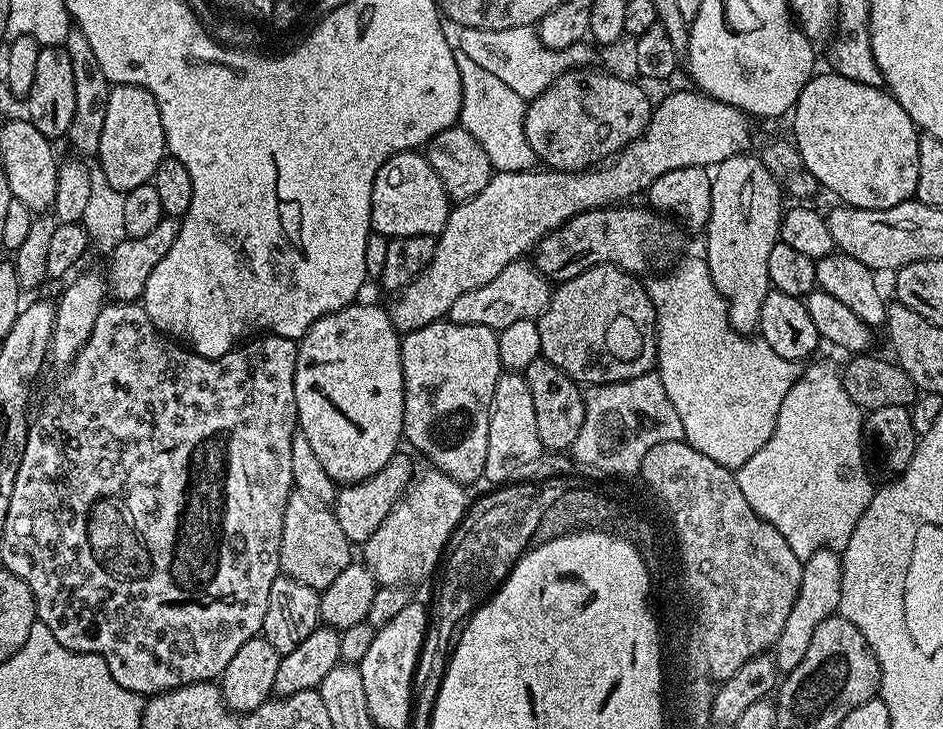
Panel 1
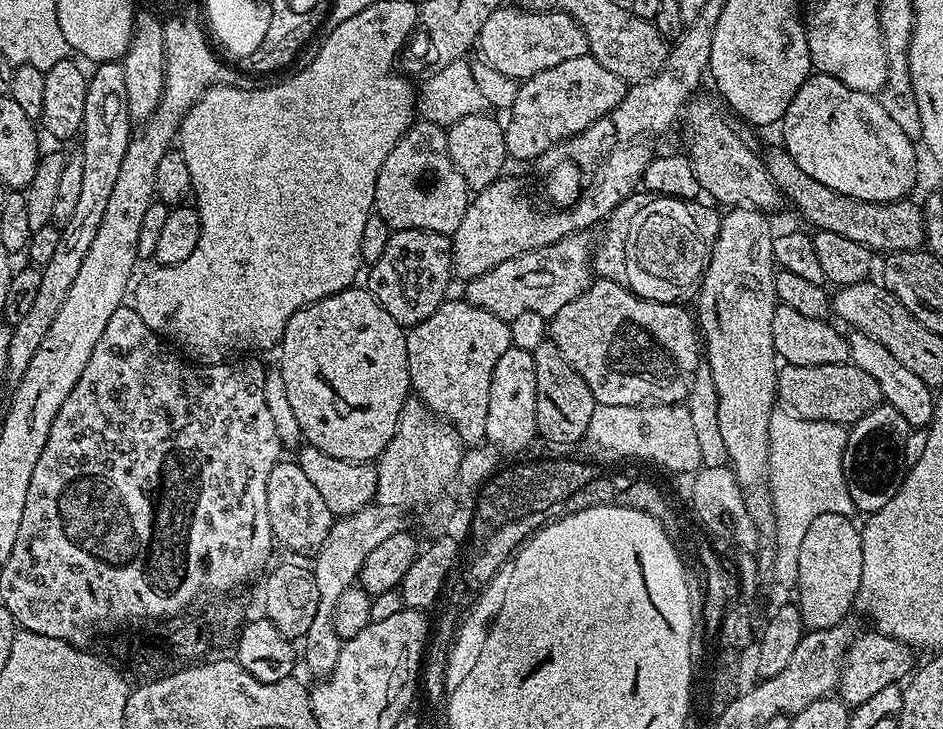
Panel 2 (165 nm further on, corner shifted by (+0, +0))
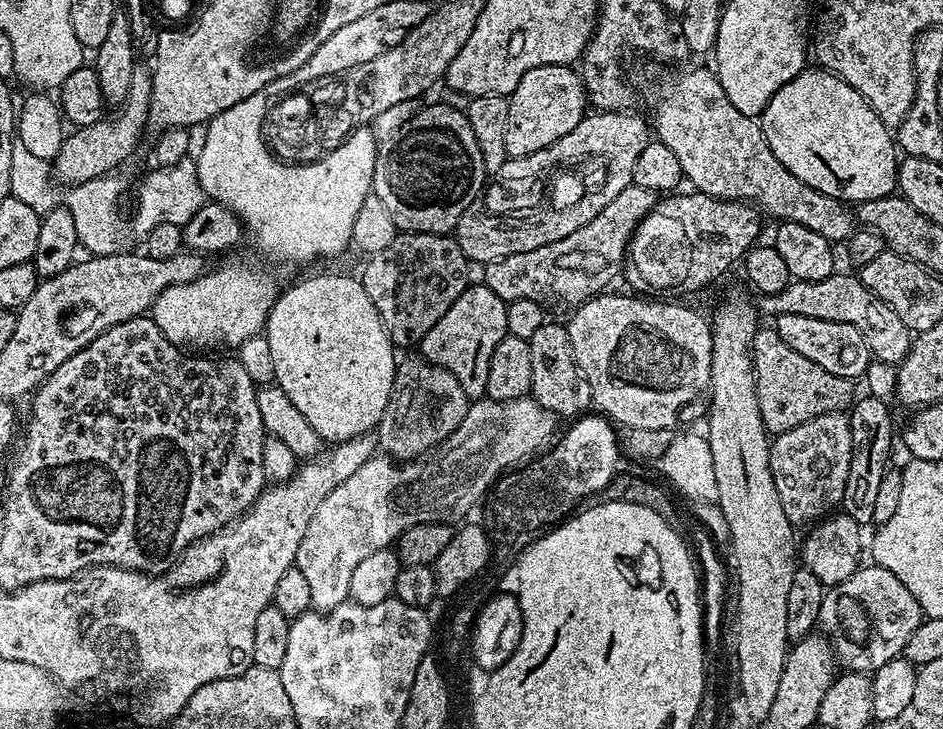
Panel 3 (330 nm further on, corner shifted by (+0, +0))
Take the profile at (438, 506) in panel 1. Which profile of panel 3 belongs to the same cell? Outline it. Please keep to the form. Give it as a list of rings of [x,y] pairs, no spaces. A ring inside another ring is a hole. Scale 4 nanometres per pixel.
[[[419,354],[412,355],[409,360],[401,359],[396,365],[390,402],[386,402],[386,410],[378,425],[379,447],[397,462],[415,460],[417,456],[440,447],[460,425],[470,403],[454,374],[431,364]]]

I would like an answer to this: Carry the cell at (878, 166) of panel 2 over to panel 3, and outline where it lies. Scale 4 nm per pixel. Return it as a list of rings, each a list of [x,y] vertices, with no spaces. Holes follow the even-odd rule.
[[[805,70],[790,82],[786,82],[786,86],[782,86],[782,90],[778,90],[778,94],[774,94],[774,98],[770,98],[766,110],[758,117],[758,123],[764,132],[766,142],[770,146],[770,150],[774,150],[774,158],[778,158],[778,162],[782,162],[782,166],[786,166],[786,170],[790,170],[790,174],[794,174],[794,178],[802,178],[802,182],[806,182],[806,186],[814,186],[814,190],[827,196],[835,196],[844,202],[852,200],[853,205],[861,204],[863,200],[893,195],[897,191],[896,170],[898,167],[898,149],[893,133],[884,125],[882,118],[878,118],[878,114],[874,114],[874,110],[868,105],[866,98],[862,98],[862,94],[858,94],[858,90],[854,90],[854,86],[850,86],[845,80],[839,80],[837,76],[833,76],[827,70],[815,71]]]

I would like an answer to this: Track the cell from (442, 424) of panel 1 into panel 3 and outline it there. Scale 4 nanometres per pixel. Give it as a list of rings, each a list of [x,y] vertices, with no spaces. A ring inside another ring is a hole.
[[[483,282],[473,283],[456,299],[454,306],[450,306],[450,310],[446,310],[434,326],[430,326],[430,334],[426,334],[418,345],[419,355],[454,374],[469,398],[483,397],[486,378],[490,378],[490,358],[494,354],[494,346],[498,346],[498,342],[508,335],[507,309],[507,303],[498,298],[494,290],[487,288]]]

